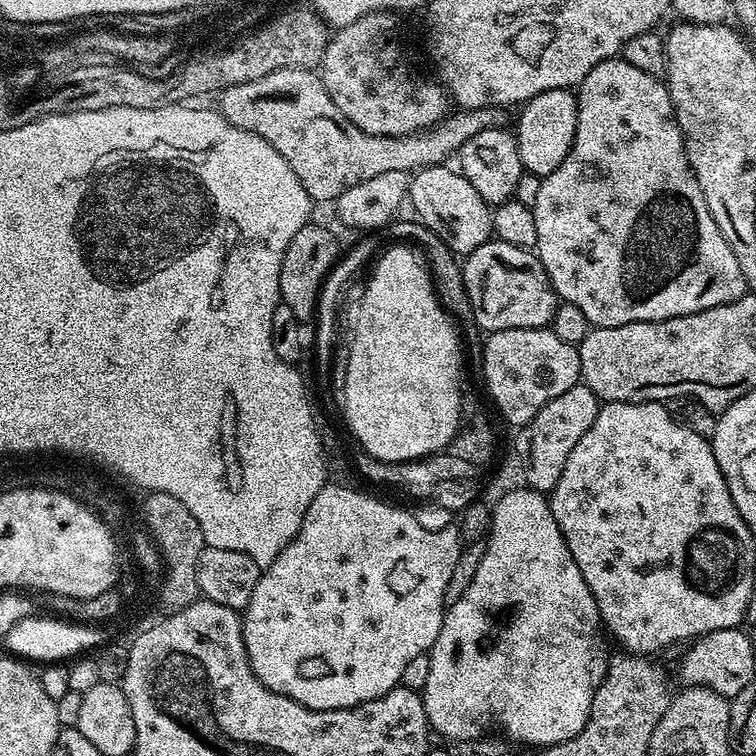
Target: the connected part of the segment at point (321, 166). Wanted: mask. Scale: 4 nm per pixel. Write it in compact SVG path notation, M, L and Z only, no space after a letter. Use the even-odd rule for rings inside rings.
M310 69L274 70L264 78L232 84L219 93L218 111L231 124L262 137L298 174L298 182L314 202L335 202L350 186L377 174L402 170L415 174L435 164L448 164L474 134L505 123L499 107L465 108L453 111L432 128L409 136L375 136L354 126L334 106L323 80Z

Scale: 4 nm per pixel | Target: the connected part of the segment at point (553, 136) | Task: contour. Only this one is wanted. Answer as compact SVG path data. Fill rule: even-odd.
M570 88L546 90L534 98L525 100L519 112L520 117L516 120L514 135L524 171L529 176L546 177L558 170L558 166L562 166L566 154L570 154L572 149L578 126L576 92Z

